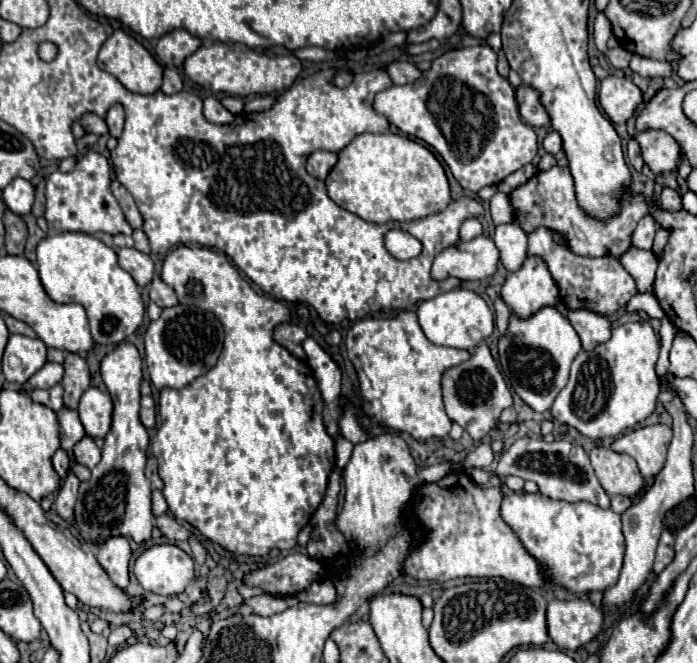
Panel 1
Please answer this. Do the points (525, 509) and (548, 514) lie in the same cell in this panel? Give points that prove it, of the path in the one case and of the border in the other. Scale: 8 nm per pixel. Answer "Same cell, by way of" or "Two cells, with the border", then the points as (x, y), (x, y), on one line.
Same cell, by way of (536, 513)

